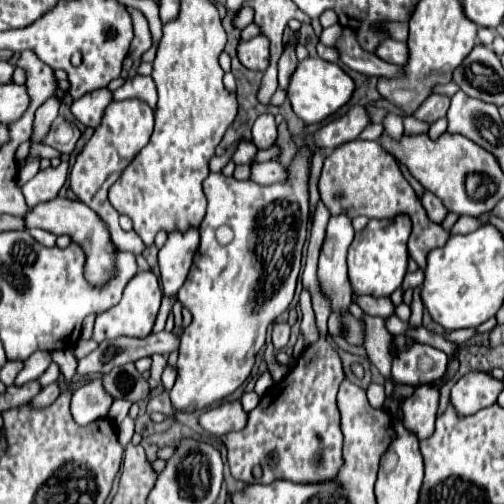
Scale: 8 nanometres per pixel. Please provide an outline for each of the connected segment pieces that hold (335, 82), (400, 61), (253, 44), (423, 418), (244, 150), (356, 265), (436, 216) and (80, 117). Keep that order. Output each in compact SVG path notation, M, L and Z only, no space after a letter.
M306 58L298 64L290 86L288 86L288 98L294 108L294 112L306 122L306 124L320 124L328 116L336 114L342 106L346 106L354 94L354 80L332 62L326 62L322 58Z
M386 40L378 46L376 56L380 56L382 60L386 60L390 64L404 66L408 62L408 46L404 42L398 42L398 40Z
M258 34L256 38L242 42L238 46L238 58L248 70L264 72L270 62L270 42L266 36Z
M422 384L402 404L404 426L410 428L420 440L428 438L434 432L434 420L438 414L438 400L440 400L440 386Z
M240 142L232 160L234 160L234 164L250 164L252 166L256 162L256 146L252 142Z
M396 216L392 222L374 220L368 222L368 226L356 234L350 250L348 250L348 278L352 282L352 290L356 296L390 296L396 288L402 286L404 274L406 274L406 262L408 262L408 236L412 232L410 216Z
M424 190L420 202L422 202L422 206L424 206L428 218L430 218L432 222L436 222L436 224L440 224L440 222L444 220L444 216L448 214L446 208L442 206L442 202L440 202L440 200L430 192L430 190Z
M102 88L102 90L96 90L94 94L86 94L86 98L74 100L70 106L70 112L80 124L88 128L96 128L110 102L112 102L112 92L108 88Z

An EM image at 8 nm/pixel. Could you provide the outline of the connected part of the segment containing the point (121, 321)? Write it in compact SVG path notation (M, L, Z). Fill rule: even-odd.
M138 272L128 282L120 304L116 304L112 310L106 310L106 312L96 316L94 336L92 338L96 342L114 340L114 338L120 338L120 336L146 338L148 334L152 334L152 328L154 328L154 322L156 322L156 314L158 314L158 308L160 308L160 300L162 300L162 292L160 292L158 278L152 272Z

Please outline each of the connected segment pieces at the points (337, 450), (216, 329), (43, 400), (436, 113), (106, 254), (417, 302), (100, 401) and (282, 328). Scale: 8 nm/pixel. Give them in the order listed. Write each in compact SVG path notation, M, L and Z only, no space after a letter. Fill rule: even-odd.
M318 202L314 210L314 218L312 218L306 268L302 274L302 284L312 294L316 324L322 336L316 344L308 346L302 352L302 356L296 360L290 374L282 382L276 382L266 392L270 396L262 396L260 404L248 414L248 424L240 432L226 434L226 440L260 440L260 460L258 460L258 452L246 450L244 462L238 460L234 466L234 476L244 482L270 484L282 478L290 482L318 484L318 482L334 480L340 474L340 468L344 462L340 416L336 408L336 394L338 394L340 382L344 380L344 370L342 370L340 356L326 340L326 320L330 316L330 302L322 298L324 294L318 290L318 280L316 280L318 254L324 242L328 218L330 218L330 210L326 210L326 206Z
M300 148L292 166L288 166L290 178L286 184L260 186L252 180L236 180L224 174L210 174L204 180L204 194L208 198L208 212L200 224L200 248L194 256L190 274L178 292L178 300L192 312L192 324L184 328L180 340L178 374L176 384L170 390L170 402L174 412L196 412L216 402L226 400L238 390L254 368L258 350L266 342L268 326L288 310L296 278L300 272L302 246L308 232L308 152Z
M52 382L50 386L42 388L42 392L34 400L30 400L30 406L32 408L46 408L58 398L58 394L60 394L60 386L56 382Z
M428 96L422 106L418 106L418 110L414 110L412 118L416 120L422 120L422 122L436 122L438 118L444 118L446 116L446 110L448 110L448 104L450 104L450 98L448 96Z
M54 198L54 200L42 202L34 206L26 216L26 228L42 228L56 236L66 234L72 238L72 242L82 246L86 254L86 280L92 286L104 286L114 278L118 248L110 242L110 230L106 222L102 222L102 218L98 218L98 214L94 214L94 210L90 210L84 202L66 200L66 198Z
M416 287L413 291L413 300L411 302L411 316L410 316L410 324L412 326L420 326L422 324L423 319L423 309L424 305L420 296L421 287Z
M94 378L90 382L86 382L84 386L80 386L74 394L72 394L72 416L76 420L76 424L86 426L98 418L106 418L108 408L112 404L112 396L102 388L100 378Z
M274 324L274 330L272 330L274 348L280 350L282 346L286 346L288 338L290 338L290 326L288 324Z

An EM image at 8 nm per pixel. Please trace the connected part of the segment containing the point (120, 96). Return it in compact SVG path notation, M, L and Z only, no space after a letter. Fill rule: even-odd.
M136 76L132 80L126 80L122 90L114 92L114 100L128 100L138 98L146 102L150 108L156 106L156 86L150 76Z

